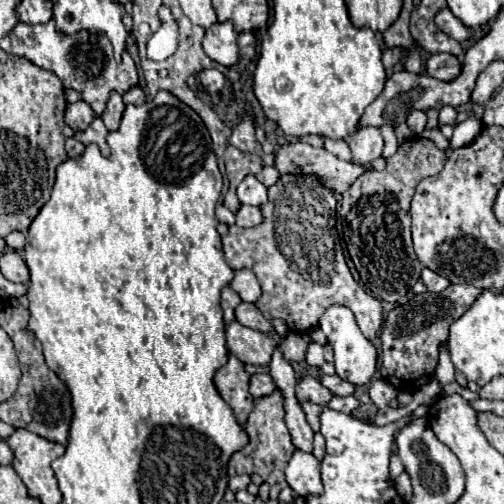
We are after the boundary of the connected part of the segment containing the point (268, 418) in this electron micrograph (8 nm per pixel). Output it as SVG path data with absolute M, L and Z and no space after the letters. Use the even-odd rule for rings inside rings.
M274 390L270 396L264 396L264 398L258 398L254 402L254 410L252 414L248 416L248 422L244 426L244 430L248 432L250 436L250 442L246 448L242 448L240 452L236 452L230 460L230 476L232 476L232 470L236 474L258 474L262 476L264 482L270 484L270 498L276 500L280 490L286 488L286 480L284 480L284 468L288 464L288 460L292 458L292 452L296 450L290 442L290 432L284 424L284 396L280 390Z

